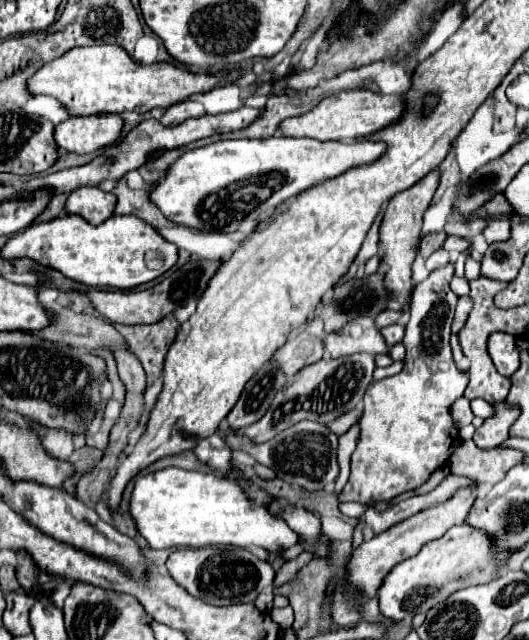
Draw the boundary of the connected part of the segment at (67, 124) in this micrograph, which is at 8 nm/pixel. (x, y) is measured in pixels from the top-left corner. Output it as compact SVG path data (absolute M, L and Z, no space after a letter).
M93 114L67 118L55 128L55 142L59 148L75 154L97 152L111 146L123 128L119 114Z

